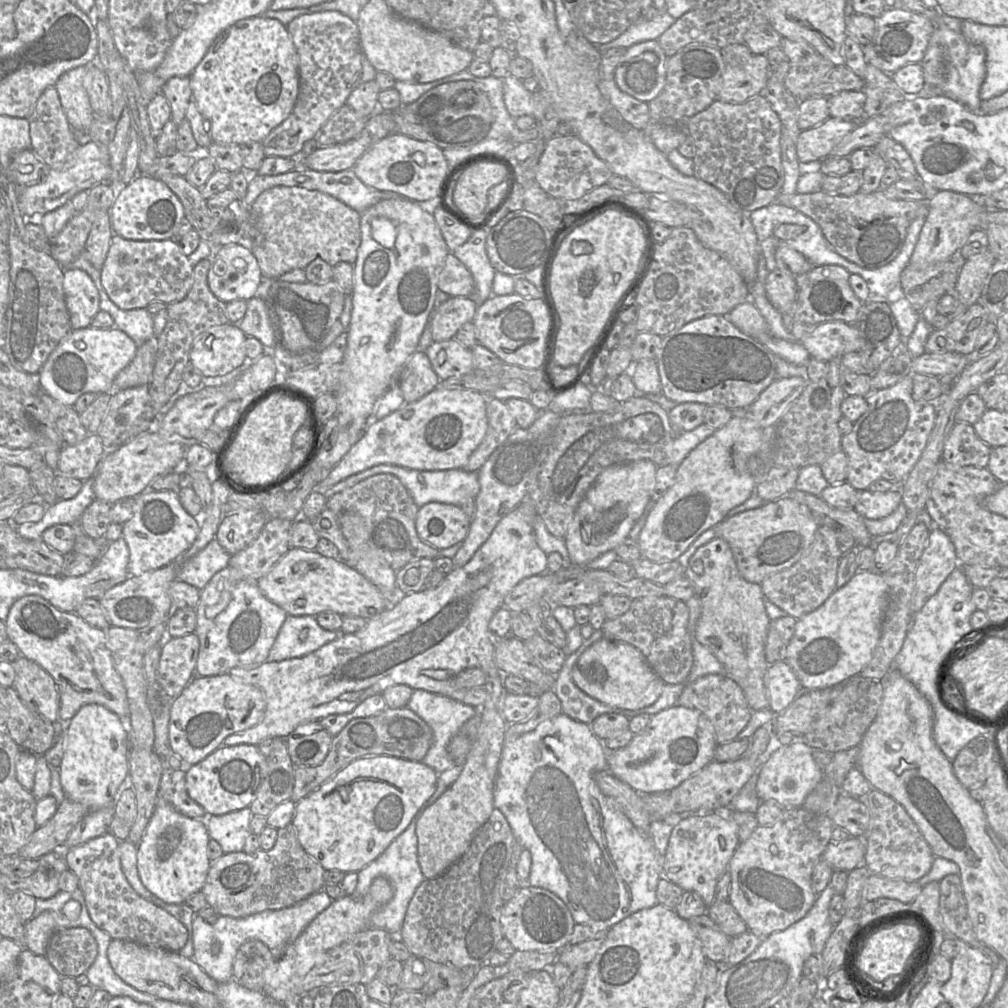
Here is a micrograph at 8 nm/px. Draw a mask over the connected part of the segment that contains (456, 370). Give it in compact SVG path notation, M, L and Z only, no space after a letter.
M454 338L433 342L424 353L440 380L461 376L476 369L471 349Z

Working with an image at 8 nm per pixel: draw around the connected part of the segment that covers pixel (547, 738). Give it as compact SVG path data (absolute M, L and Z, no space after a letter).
M558 714L534 730L503 743L493 792L494 807L505 816L515 841L531 854L529 885L556 894L567 905L575 924L589 925L598 932L658 903L656 891L663 876L662 860L674 828L665 819L652 819L650 835L644 835L600 791L593 774L608 770L608 753L590 725Z

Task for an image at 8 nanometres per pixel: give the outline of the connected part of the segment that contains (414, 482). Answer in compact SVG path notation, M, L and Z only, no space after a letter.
M379 464L347 477L327 489L323 495L328 500L334 494L350 488L372 475L381 473L388 473L396 476L408 490L413 501L419 508L429 502L440 502L460 506L469 499L475 499L480 490L477 472L467 472L463 469L426 471L405 468L398 465Z

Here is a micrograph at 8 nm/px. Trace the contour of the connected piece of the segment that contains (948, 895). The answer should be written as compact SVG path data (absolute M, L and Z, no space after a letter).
M947 875L939 882L939 885L939 911L944 925L957 938L979 949L995 968L1001 958L994 949L979 941L973 931L960 875Z

